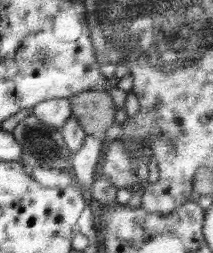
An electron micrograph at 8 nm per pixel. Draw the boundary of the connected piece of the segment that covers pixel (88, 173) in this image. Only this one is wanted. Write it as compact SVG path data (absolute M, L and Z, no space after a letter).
M86 135L83 145L70 158L75 176L87 192L96 181L97 165L105 148L106 144L97 136Z

